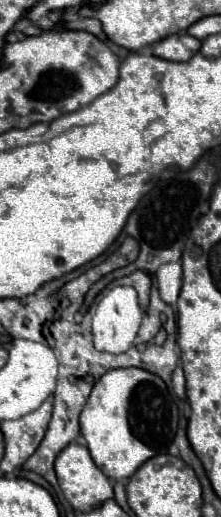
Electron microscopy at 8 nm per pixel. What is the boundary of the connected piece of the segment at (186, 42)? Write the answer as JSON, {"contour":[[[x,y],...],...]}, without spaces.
{"contour":[[[175,33],[157,41],[153,45],[153,53],[169,61],[187,61],[199,51],[199,47],[201,47],[201,41],[197,37],[191,37],[187,33]]]}

